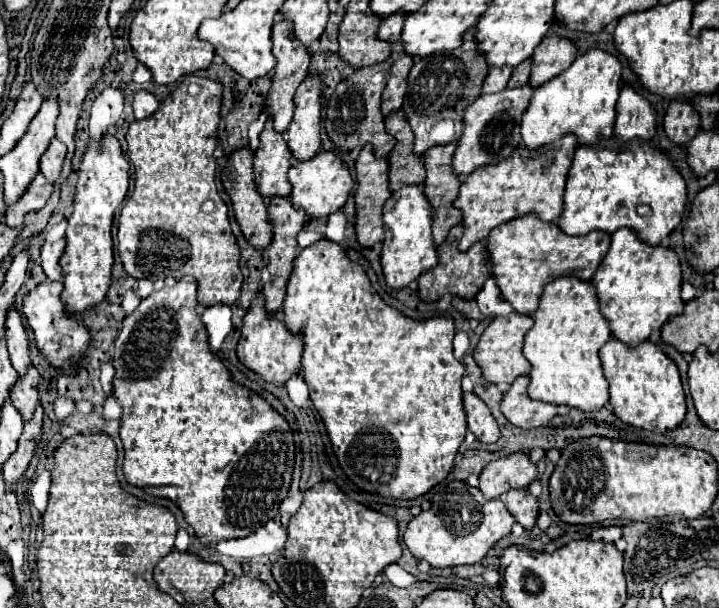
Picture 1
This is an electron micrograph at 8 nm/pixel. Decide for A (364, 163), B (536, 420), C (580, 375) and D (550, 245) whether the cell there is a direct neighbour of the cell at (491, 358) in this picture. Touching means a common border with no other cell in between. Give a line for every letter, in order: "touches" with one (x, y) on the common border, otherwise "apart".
A: apart
B: touches (517, 377)
C: touches (523, 342)
D: touches (520, 313)

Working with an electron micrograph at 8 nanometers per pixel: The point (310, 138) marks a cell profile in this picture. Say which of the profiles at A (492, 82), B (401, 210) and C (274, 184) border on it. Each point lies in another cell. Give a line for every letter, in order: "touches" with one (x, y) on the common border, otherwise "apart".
A: apart
B: apart
C: touches (288, 147)

